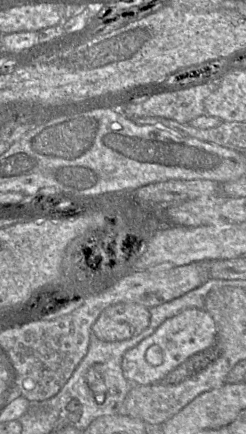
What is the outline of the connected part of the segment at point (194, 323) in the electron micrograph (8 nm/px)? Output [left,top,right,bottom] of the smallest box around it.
[122,309,217,385]

